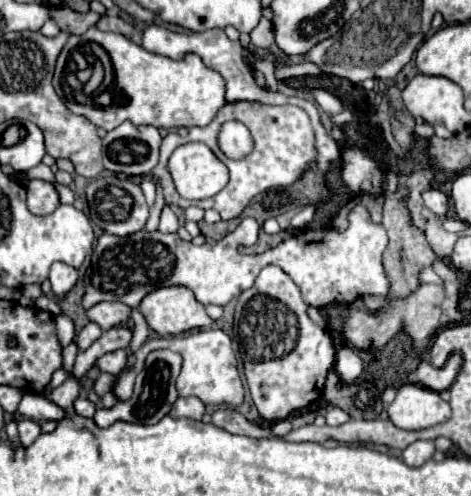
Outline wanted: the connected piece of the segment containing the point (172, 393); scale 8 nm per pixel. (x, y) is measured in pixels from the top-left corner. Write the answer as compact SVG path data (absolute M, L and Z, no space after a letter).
M154 350L154 352L150 352L148 358L146 358L144 370L136 376L136 386L134 386L132 398L126 400L126 402L118 402L110 410L106 410L106 408L96 410L94 416L92 416L94 424L98 428L108 428L114 422L136 422L136 424L156 424L156 422L160 422L170 412L172 404L178 398L174 382L180 374L180 368L182 368L180 354L176 354L172 350Z

